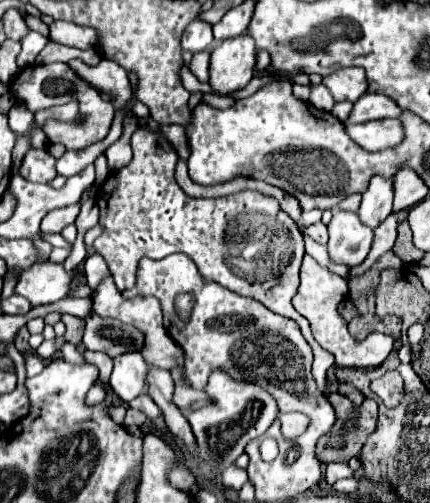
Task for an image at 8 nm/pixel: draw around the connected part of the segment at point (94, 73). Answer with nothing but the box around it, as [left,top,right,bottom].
[68,60,130,108]

